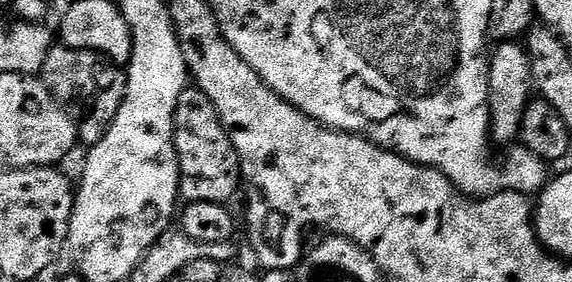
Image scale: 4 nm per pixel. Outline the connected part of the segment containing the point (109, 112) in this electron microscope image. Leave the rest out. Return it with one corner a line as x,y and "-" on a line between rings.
53,45
46,55
40,74
53,98
77,126
78,140
82,144
92,145
102,139
125,96
125,71
108,55
102,55
99,51

